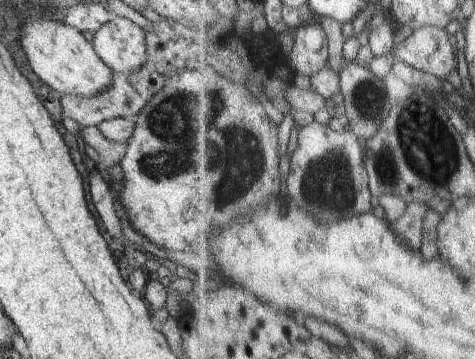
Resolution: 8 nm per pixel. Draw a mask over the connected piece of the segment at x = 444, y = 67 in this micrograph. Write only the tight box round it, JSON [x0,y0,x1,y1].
[391,27,459,78]

